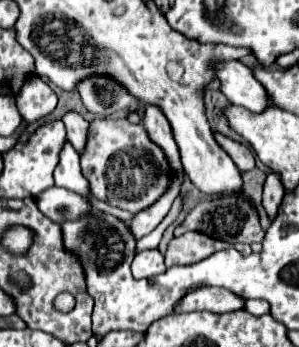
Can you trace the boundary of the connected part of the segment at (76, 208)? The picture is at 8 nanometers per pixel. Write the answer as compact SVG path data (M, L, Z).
M48 187L48 191L42 191L36 197L36 203L40 211L58 225L64 223L64 219L80 219L80 215L86 215L86 211L92 209L82 195L64 187Z

